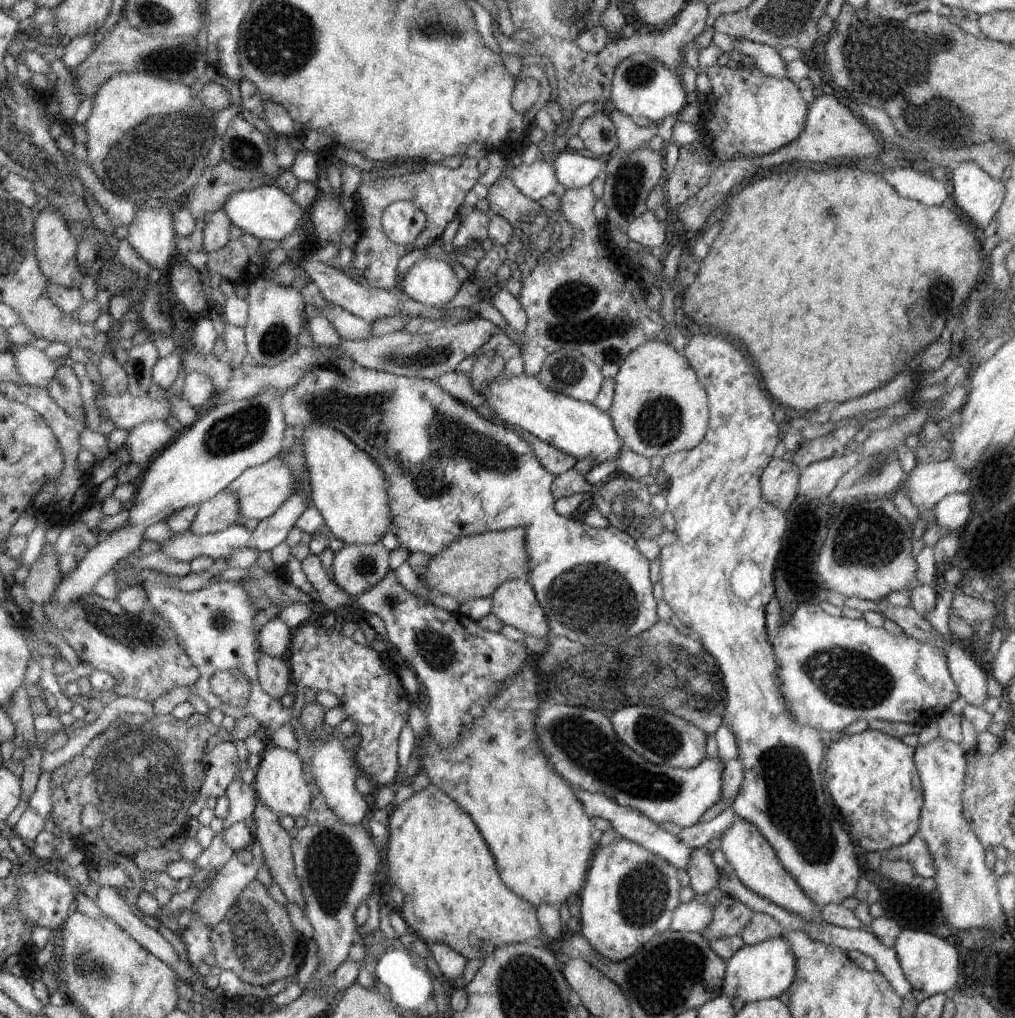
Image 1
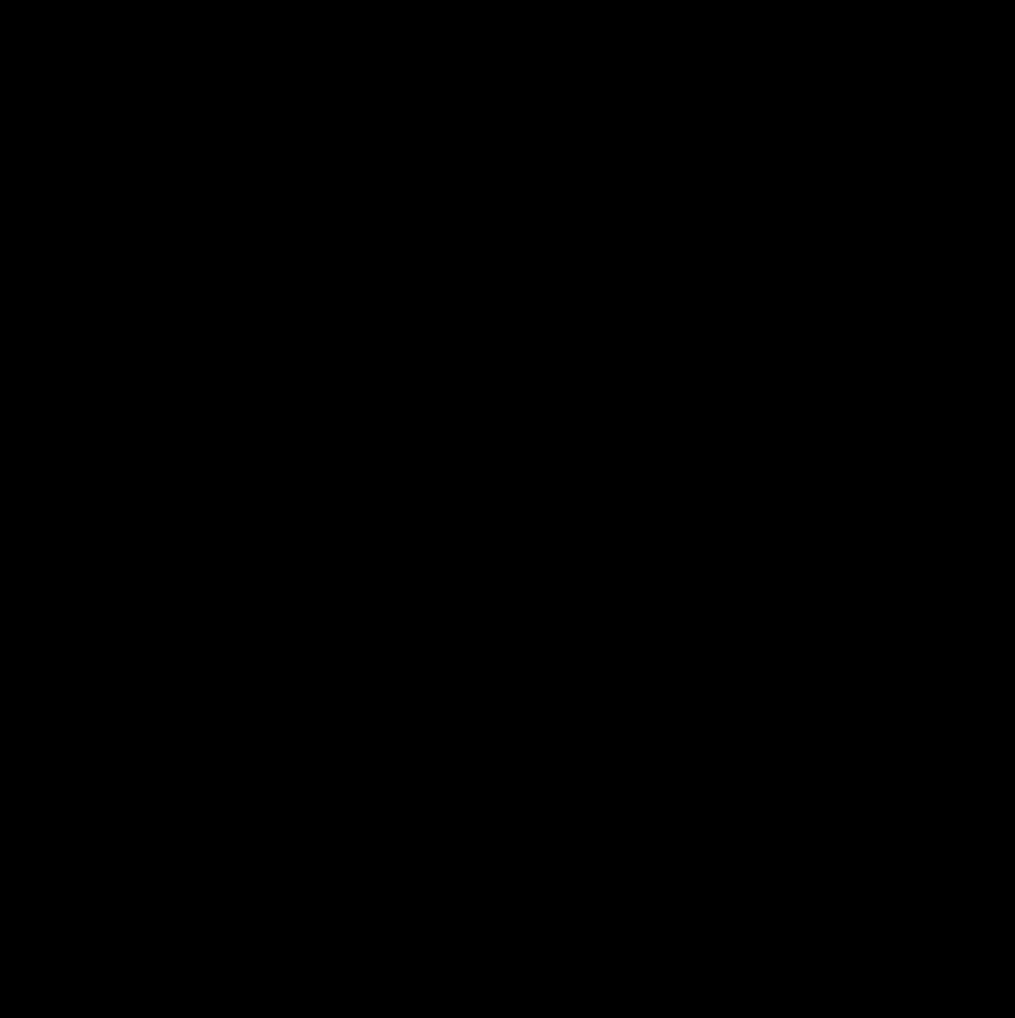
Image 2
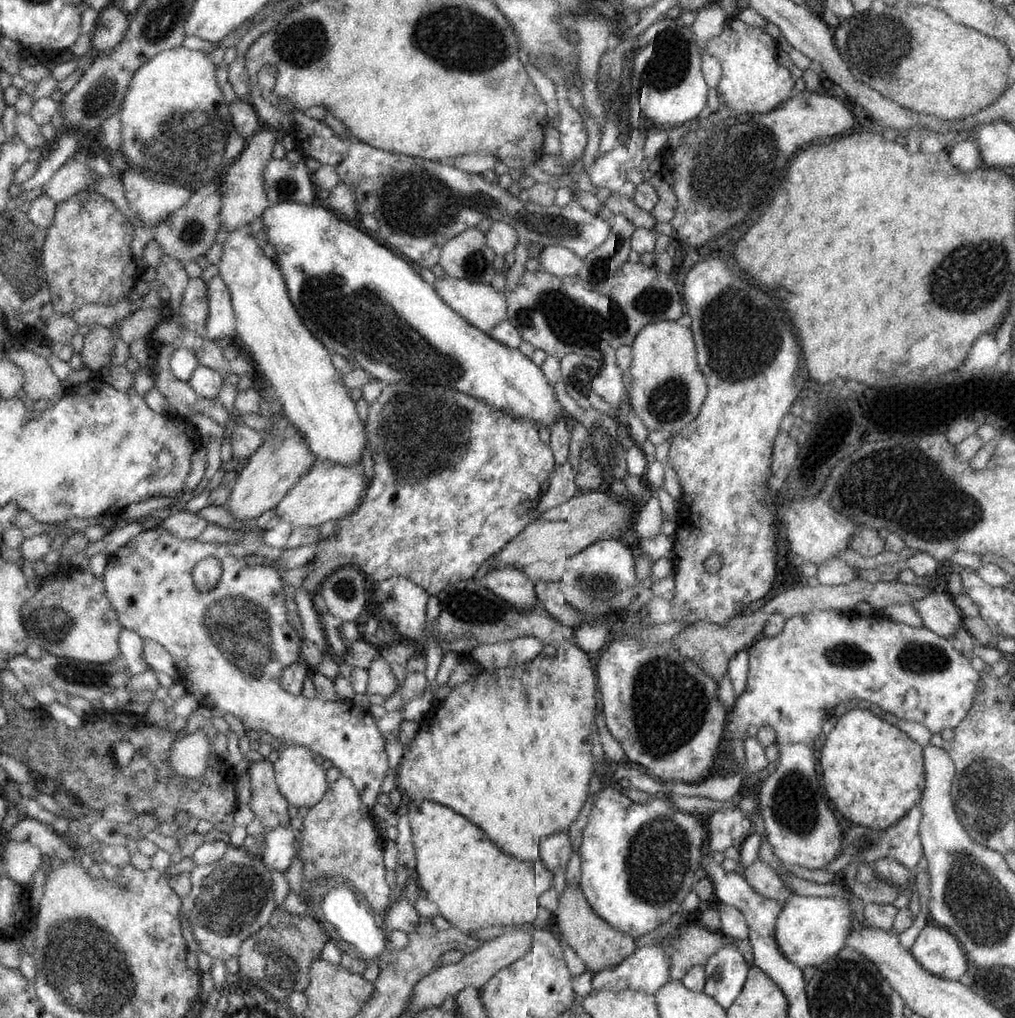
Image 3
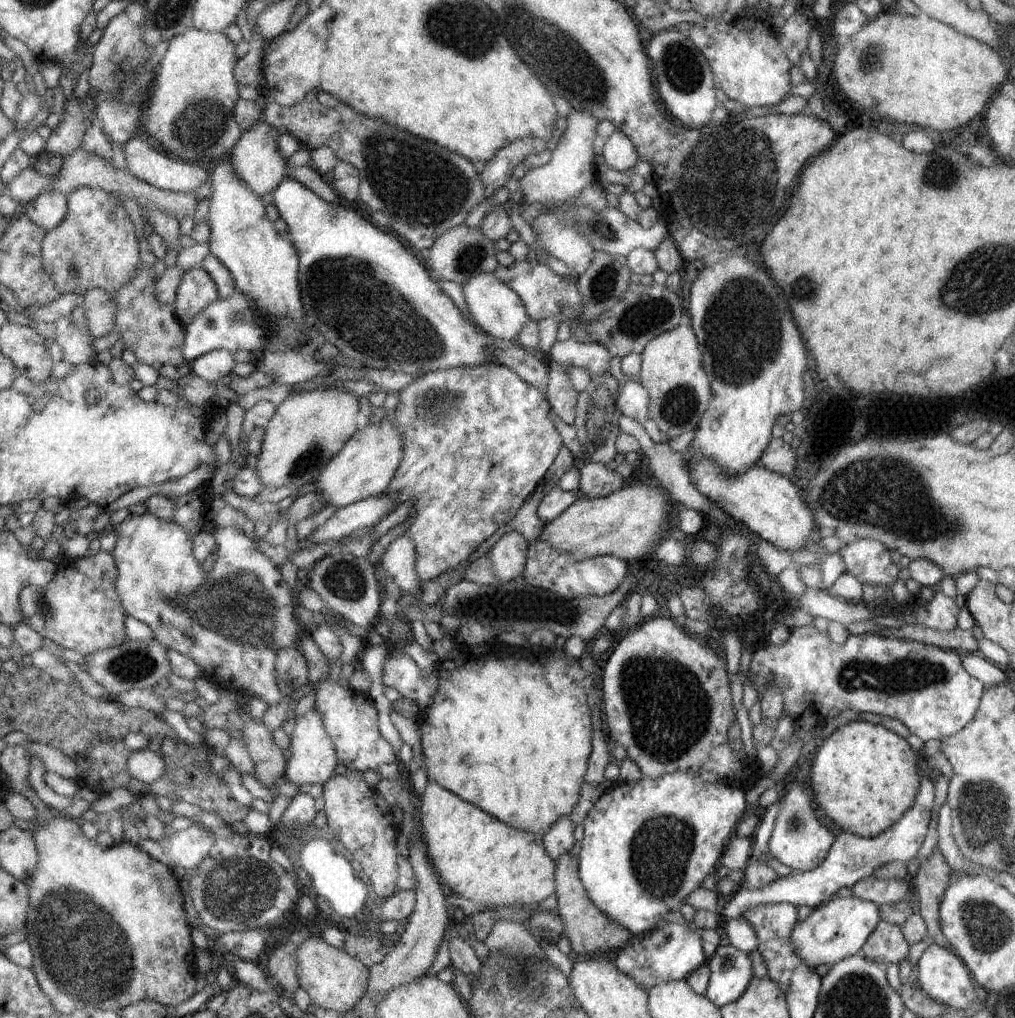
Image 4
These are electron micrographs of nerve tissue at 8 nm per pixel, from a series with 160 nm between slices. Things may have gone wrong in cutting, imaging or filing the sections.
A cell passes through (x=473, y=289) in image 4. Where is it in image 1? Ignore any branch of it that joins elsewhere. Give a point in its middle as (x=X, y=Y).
(x=431, y=282)

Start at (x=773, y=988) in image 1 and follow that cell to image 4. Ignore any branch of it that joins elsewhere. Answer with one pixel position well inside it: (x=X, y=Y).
(x=841, y=929)

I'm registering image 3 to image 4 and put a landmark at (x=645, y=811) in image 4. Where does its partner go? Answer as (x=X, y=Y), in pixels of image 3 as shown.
(x=646, y=800)

